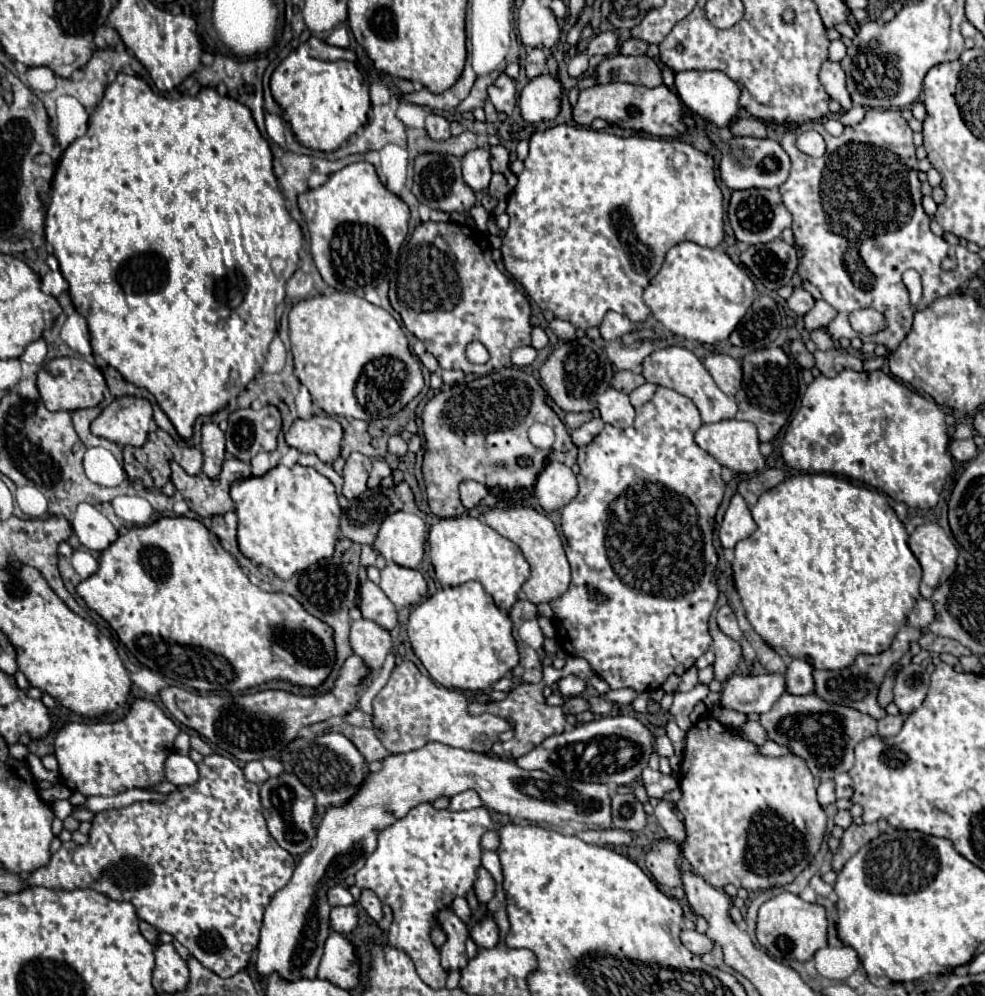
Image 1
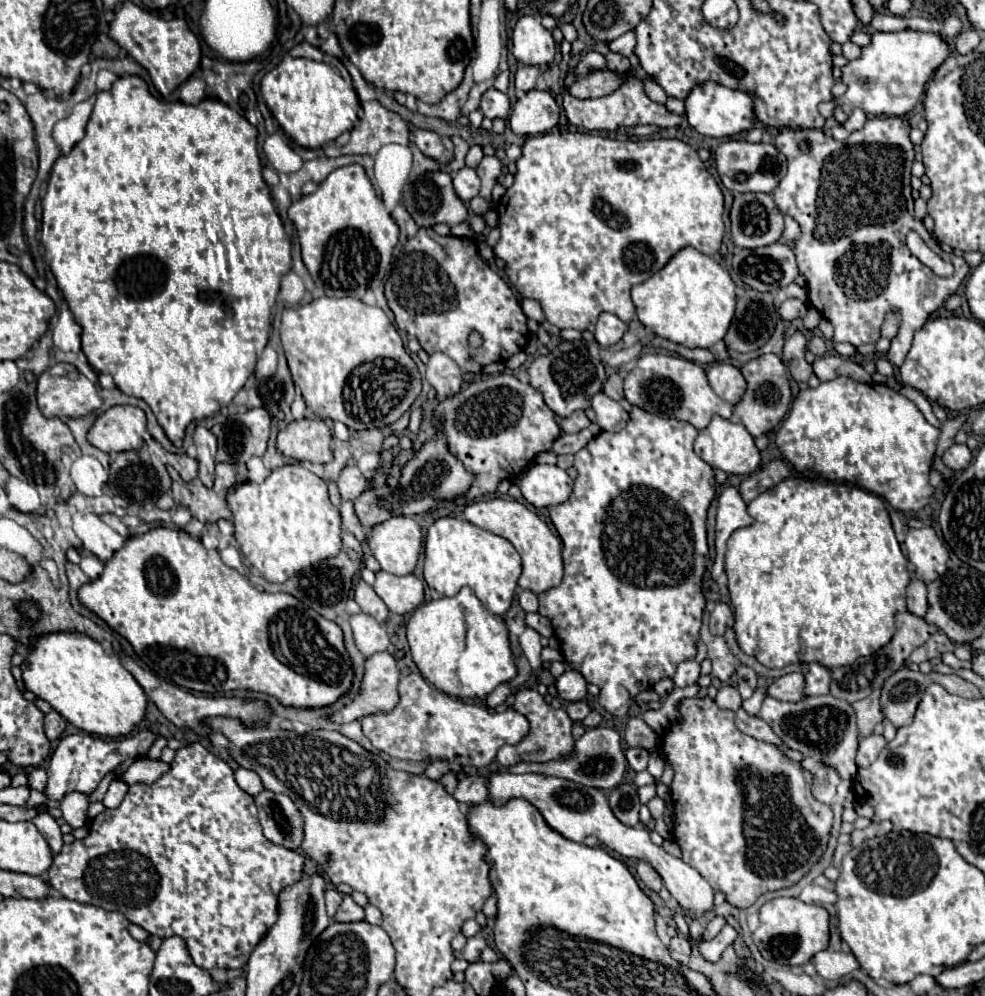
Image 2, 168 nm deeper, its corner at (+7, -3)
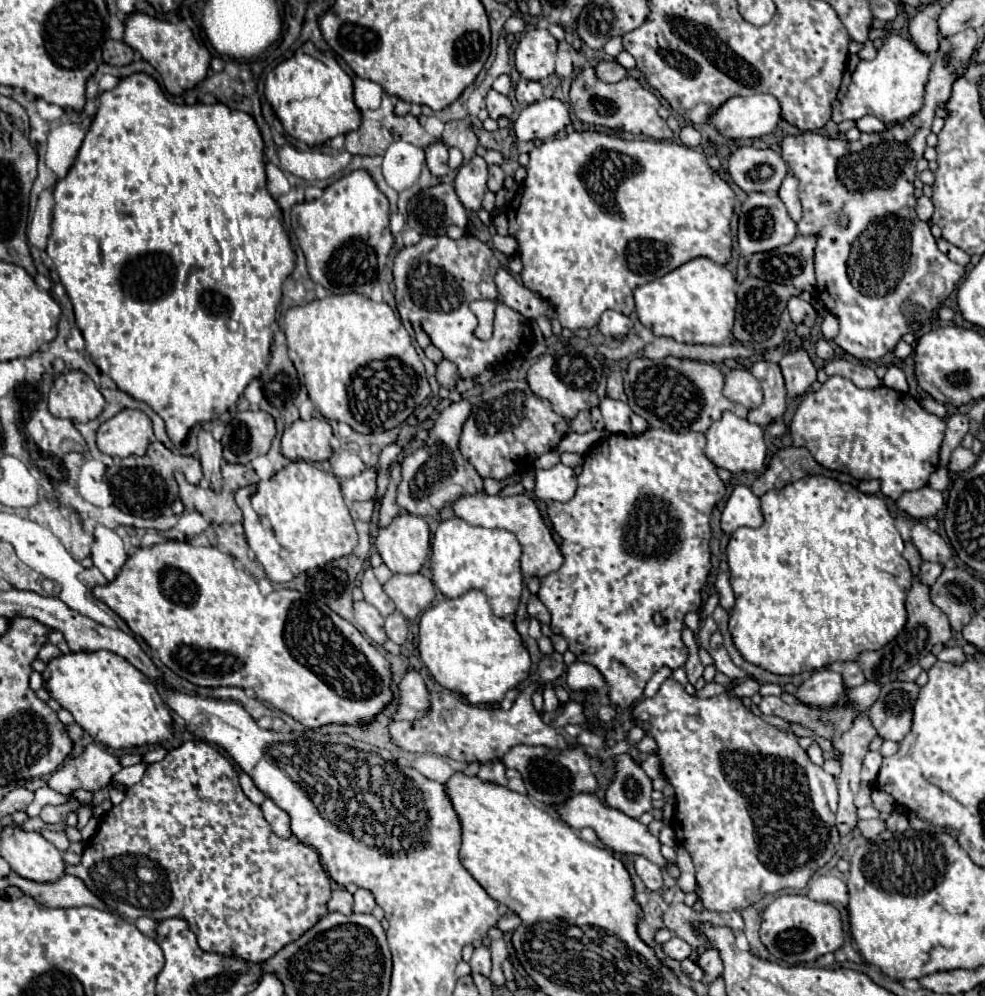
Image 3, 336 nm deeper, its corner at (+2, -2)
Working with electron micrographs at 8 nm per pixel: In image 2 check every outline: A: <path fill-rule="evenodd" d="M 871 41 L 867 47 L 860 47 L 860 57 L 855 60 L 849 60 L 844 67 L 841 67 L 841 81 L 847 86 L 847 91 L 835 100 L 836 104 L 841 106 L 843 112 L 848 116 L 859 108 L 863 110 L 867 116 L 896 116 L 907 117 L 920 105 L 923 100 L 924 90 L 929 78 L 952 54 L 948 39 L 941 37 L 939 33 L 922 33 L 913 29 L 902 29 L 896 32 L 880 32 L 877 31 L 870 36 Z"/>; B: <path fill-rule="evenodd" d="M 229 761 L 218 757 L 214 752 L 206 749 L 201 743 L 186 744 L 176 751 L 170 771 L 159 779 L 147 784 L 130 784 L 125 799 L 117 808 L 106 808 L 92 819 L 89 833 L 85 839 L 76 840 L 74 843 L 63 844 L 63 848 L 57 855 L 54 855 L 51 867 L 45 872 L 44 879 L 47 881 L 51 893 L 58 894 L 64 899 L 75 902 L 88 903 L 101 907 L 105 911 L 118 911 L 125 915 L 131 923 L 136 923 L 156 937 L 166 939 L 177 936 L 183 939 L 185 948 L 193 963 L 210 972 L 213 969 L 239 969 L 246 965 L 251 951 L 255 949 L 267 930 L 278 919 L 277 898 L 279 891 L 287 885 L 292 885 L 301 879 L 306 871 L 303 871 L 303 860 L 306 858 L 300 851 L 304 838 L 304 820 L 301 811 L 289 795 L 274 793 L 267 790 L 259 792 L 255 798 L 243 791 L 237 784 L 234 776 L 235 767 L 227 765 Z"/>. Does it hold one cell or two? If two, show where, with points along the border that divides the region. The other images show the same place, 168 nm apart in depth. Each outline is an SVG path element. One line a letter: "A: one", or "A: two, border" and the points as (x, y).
A: one
B: two, border (254, 798), (253, 802), (256, 807), (257, 820), (262, 833), (275, 844), (299, 851)

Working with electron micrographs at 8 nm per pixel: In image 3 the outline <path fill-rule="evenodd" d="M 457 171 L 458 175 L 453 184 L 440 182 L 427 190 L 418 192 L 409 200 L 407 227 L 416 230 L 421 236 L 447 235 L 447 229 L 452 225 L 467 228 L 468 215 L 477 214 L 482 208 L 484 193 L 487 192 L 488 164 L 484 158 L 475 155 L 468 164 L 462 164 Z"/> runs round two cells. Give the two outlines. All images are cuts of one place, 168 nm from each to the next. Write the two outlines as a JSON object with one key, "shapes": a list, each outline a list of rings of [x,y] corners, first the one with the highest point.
{"shapes":[[[[475,155],[457,171],[458,175],[452,185],[458,199],[468,214],[477,214],[482,208],[484,193],[487,192],[488,164],[484,158]]],[[[449,182],[422,190],[409,201],[406,226],[421,236],[444,236],[452,225],[468,226],[469,214]]]]}

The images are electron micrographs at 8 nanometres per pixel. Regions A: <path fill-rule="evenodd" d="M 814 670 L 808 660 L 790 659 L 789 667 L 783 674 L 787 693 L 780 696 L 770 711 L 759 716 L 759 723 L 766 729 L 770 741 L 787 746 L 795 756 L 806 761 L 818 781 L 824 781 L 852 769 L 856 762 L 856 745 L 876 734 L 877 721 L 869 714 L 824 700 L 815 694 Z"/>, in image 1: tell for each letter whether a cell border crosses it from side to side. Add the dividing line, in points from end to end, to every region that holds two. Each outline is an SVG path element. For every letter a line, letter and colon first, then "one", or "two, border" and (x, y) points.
A: two, border (787, 693), (801, 694), (814, 693)

